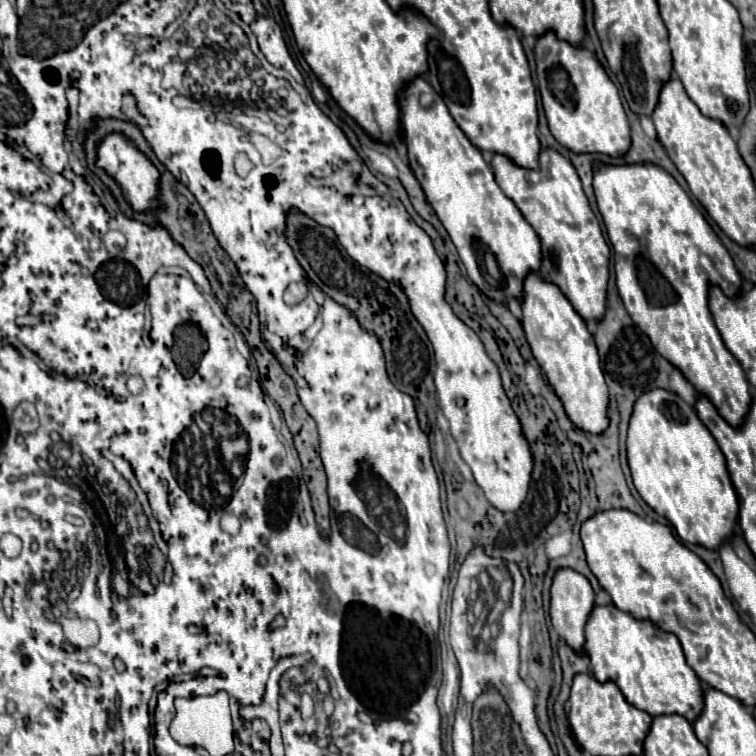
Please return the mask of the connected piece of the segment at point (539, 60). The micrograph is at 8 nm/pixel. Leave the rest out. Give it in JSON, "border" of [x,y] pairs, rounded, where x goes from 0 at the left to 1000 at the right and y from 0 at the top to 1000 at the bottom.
{"border":[[[731,41],[716,46],[708,62],[710,107],[726,171],[737,189],[758,202],[795,202],[824,208],[835,194],[835,176],[821,128],[800,91],[774,62],[739,54]]]}

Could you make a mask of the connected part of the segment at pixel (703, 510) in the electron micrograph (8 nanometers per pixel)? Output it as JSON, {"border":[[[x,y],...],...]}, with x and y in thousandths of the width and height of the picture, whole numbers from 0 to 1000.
{"border":[[[866,515],[851,520],[843,528],[832,557],[832,573],[829,573],[829,607],[832,607],[837,639],[845,655],[851,657],[851,663],[869,681],[880,684],[906,718],[922,718],[940,729],[948,729],[954,721],[970,713],[978,663],[975,663],[972,644],[964,634],[959,604],[948,583],[938,573],[938,567],[922,552],[922,544],[914,536],[909,536],[901,525],[896,530],[893,520],[880,515]]]}

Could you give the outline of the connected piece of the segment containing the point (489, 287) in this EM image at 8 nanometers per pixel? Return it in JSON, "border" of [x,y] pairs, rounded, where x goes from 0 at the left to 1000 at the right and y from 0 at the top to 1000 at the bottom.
{"border":[[[552,102],[544,107],[536,120],[530,123],[530,173],[533,173],[533,187],[541,200],[541,213],[544,224],[557,242],[557,250],[565,258],[565,266],[575,276],[581,292],[591,303],[599,324],[604,327],[604,335],[618,356],[620,369],[652,398],[671,403],[673,396],[692,396],[692,372],[700,361],[710,361],[716,356],[716,321],[713,313],[708,311],[705,300],[687,284],[687,276],[671,258],[660,250],[652,226],[647,224],[644,213],[639,210],[636,200],[615,181],[615,176],[604,168],[599,155],[594,152],[586,131],[581,131],[578,123],[573,123],[573,139],[570,142],[557,142],[554,128],[560,123],[573,120],[573,115]]]}

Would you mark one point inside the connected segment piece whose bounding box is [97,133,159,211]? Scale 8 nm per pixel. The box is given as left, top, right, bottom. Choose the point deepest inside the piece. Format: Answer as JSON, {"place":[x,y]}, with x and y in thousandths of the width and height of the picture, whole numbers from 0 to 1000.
{"place":[169,220]}

